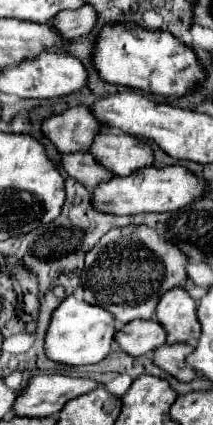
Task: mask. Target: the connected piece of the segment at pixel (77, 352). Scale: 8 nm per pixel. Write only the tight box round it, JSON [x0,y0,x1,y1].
[44,296,114,366]

